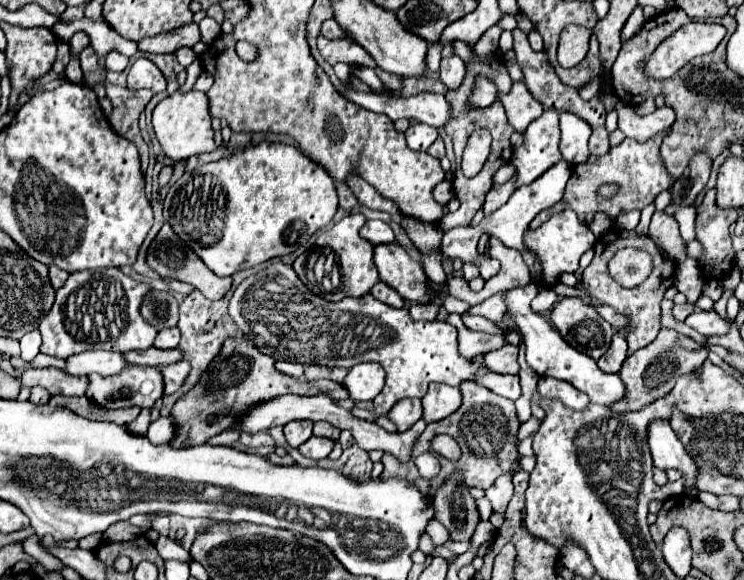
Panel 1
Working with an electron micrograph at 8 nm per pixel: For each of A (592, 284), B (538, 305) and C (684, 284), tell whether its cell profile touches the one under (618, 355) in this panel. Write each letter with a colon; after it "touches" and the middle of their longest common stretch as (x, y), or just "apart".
A: touches (626, 343)
B: apart
C: apart

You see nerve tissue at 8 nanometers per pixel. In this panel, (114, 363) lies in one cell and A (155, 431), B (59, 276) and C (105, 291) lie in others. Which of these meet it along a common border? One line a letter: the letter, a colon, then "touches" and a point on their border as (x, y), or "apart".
A: apart
B: apart
C: touches (97, 349)

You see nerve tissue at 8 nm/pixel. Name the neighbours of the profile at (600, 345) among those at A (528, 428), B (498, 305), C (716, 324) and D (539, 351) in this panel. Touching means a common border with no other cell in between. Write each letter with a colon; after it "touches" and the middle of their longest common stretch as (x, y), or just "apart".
A: apart
B: apart
C: apart
D: touches (569, 343)

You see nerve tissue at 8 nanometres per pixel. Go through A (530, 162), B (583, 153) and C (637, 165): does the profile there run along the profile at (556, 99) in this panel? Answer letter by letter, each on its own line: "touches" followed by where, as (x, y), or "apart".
A: touches (552, 109)
B: touches (585, 122)
C: touches (601, 155)

